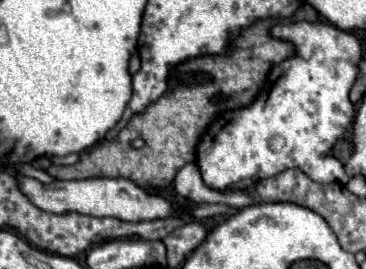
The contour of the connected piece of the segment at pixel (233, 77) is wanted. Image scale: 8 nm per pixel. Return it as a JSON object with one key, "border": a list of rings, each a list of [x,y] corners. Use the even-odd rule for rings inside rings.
{"border":[[[258,20],[250,28],[242,30],[242,34],[234,42],[234,50],[232,50],[230,56],[200,56],[200,58],[194,58],[194,60],[178,64],[170,74],[166,94],[158,102],[148,106],[146,112],[136,114],[128,122],[128,126],[118,134],[114,144],[110,144],[108,148],[104,146],[102,152],[96,152],[96,154],[102,154],[102,156],[96,156],[96,160],[94,160],[96,164],[84,164],[84,152],[82,152],[78,164],[74,164],[74,166],[56,166],[56,164],[52,164],[48,168],[48,174],[52,178],[56,178],[56,180],[76,180],[76,178],[96,178],[98,172],[100,172],[100,176],[104,176],[104,178],[130,178],[132,182],[136,182],[142,188],[152,188],[152,186],[162,186],[164,188],[164,186],[170,186],[174,182],[176,172],[184,164],[196,160],[196,146],[198,146],[204,130],[216,118],[216,114],[220,114],[224,110],[236,110],[236,108],[250,106],[256,100],[256,96],[258,96],[258,92],[260,92],[270,68],[274,64],[278,64],[278,62],[282,62],[286,58],[292,58],[296,54],[296,48],[294,48],[292,42],[282,40],[282,44],[280,44],[280,40],[270,34],[272,26],[276,26],[276,24],[278,22],[272,22],[272,20]],[[138,136],[144,138],[144,142],[146,142],[142,148],[134,148],[130,144]]]}

